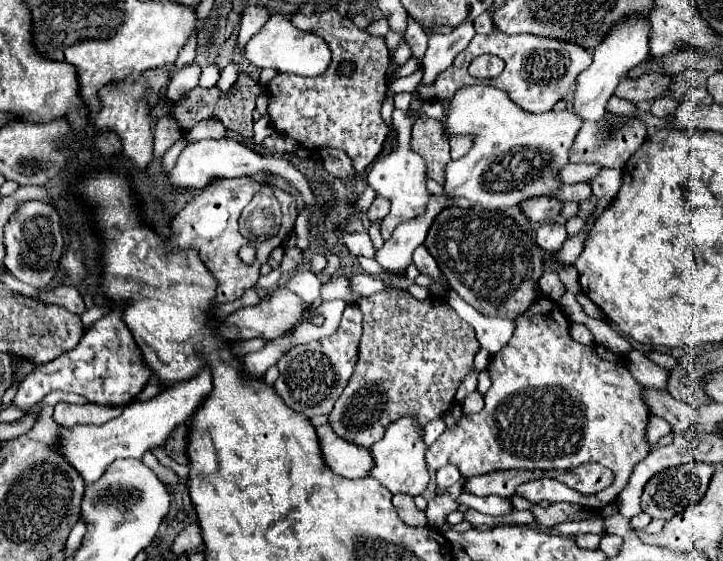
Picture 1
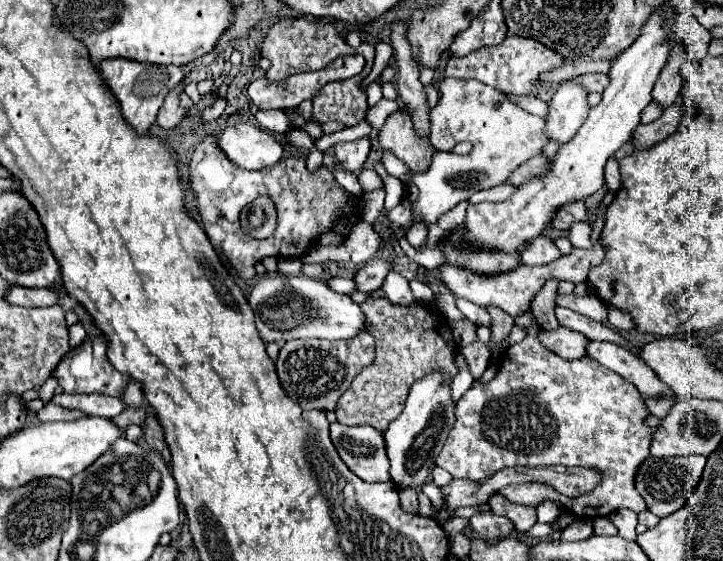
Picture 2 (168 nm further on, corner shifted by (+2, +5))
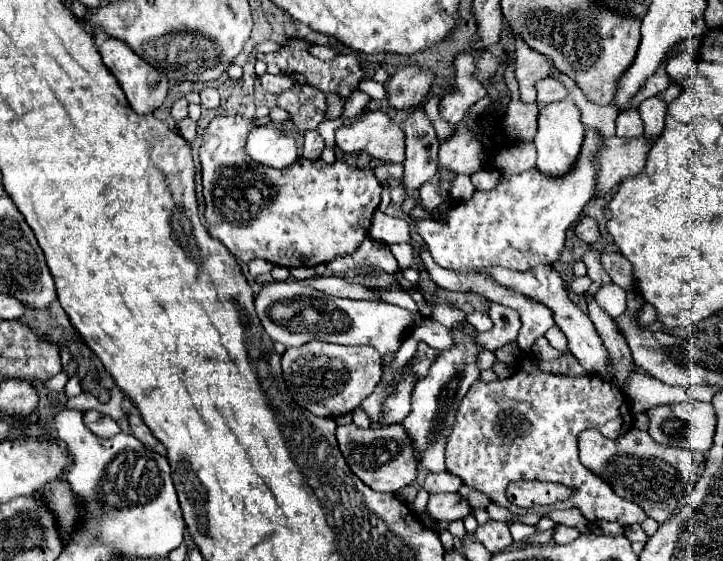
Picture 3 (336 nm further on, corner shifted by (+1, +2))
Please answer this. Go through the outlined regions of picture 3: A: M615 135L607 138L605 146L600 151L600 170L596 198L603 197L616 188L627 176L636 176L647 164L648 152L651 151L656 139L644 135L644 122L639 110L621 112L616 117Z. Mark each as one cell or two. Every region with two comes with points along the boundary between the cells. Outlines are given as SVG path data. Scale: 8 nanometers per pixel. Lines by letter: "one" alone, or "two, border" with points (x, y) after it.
A: two, border (614, 135), (626, 137), (643, 135)

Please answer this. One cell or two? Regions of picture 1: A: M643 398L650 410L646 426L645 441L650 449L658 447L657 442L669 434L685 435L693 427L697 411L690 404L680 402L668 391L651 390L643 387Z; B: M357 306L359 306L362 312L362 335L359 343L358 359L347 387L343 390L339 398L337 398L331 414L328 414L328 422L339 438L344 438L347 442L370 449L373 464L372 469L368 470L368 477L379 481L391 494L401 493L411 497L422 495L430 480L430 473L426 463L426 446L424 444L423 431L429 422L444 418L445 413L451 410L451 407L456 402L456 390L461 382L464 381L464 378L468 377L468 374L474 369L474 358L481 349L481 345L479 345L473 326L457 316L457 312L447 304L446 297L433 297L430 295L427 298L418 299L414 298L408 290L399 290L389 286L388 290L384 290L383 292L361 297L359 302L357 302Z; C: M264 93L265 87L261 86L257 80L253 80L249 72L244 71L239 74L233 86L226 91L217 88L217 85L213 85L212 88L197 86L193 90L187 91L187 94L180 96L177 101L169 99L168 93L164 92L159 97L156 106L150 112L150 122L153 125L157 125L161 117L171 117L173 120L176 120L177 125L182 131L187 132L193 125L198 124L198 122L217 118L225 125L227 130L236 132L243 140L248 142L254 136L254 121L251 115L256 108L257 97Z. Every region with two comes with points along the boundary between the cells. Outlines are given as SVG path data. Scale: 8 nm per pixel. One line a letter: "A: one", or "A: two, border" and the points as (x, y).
A: two, border (650, 415), (658, 414), (668, 423), (672, 432)
B: two, border (422, 432), (408, 415), (398, 417), (386, 428), (382, 436), (370, 448)
C: one

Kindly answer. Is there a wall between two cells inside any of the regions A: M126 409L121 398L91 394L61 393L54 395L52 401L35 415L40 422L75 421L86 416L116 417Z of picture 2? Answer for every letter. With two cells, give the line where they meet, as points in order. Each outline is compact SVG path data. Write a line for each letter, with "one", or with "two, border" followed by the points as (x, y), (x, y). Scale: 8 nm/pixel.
A: two, border (52, 402), (66, 408), (78, 409), (86, 415)

